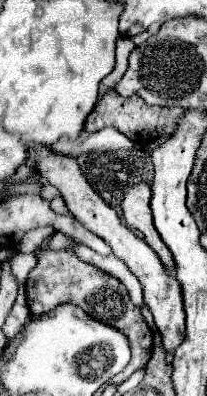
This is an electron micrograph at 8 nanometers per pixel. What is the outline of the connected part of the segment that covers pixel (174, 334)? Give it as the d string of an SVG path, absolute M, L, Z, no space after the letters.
M34 148L34 152L30 152L30 158L34 160L34 166L40 172L40 176L60 190L60 194L66 200L66 206L72 212L72 216L86 230L100 236L114 250L114 254L130 268L130 272L140 280L142 290L144 290L144 302L148 304L150 312L154 314L156 328L162 336L162 346L166 348L166 352L174 352L178 348L178 344L182 342L182 336L184 336L182 288L180 288L174 272L166 270L162 266L162 262L158 260L158 254L140 236L136 236L128 226L124 226L120 222L116 210L112 206L108 206L100 198L100 194L88 184L88 180L84 178L84 174L82 174L82 170L80 170L80 166L76 164L74 158L52 154L48 148Z

